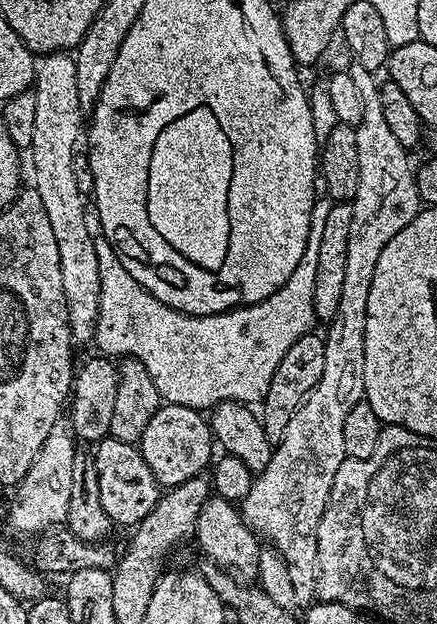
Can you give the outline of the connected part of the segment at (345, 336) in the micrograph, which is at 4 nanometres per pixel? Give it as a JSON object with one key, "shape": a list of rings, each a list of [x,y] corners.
{"shape":[[[357,64],[350,66],[349,72],[353,83],[357,83],[357,87],[361,94],[361,99],[365,103],[365,112],[361,123],[355,126],[355,134],[357,135],[357,160],[361,162],[361,183],[357,183],[357,195],[355,200],[351,202],[353,207],[353,227],[349,227],[349,251],[345,262],[345,284],[343,293],[341,294],[341,304],[337,306],[337,315],[333,315],[333,319],[326,326],[327,333],[323,337],[325,343],[325,371],[321,371],[321,379],[317,383],[317,387],[313,387],[313,391],[301,403],[301,407],[293,415],[293,419],[289,419],[289,427],[285,427],[283,438],[274,446],[271,458],[269,459],[269,467],[265,467],[265,471],[261,471],[251,482],[251,490],[249,495],[245,495],[245,499],[241,502],[241,512],[243,521],[252,529],[255,536],[262,539],[264,542],[270,543],[273,548],[280,553],[285,559],[285,563],[289,567],[289,575],[293,578],[293,595],[295,596],[296,606],[307,607],[316,600],[315,588],[317,587],[317,579],[319,578],[319,564],[317,563],[317,529],[321,523],[321,517],[325,515],[327,504],[331,498],[331,488],[333,487],[333,479],[337,475],[337,467],[341,467],[341,463],[347,457],[345,451],[345,415],[349,415],[349,410],[359,401],[364,400],[363,388],[365,387],[365,315],[369,311],[369,287],[373,287],[373,270],[377,267],[377,258],[381,256],[381,251],[385,251],[389,239],[393,239],[393,235],[397,235],[397,231],[401,231],[401,227],[405,227],[418,215],[421,202],[419,199],[419,188],[415,182],[416,170],[411,169],[411,161],[409,158],[409,150],[401,143],[397,143],[393,131],[389,128],[389,123],[385,120],[385,114],[381,107],[381,95],[379,94],[380,82],[375,81],[376,74],[372,70],[361,67]]]}

